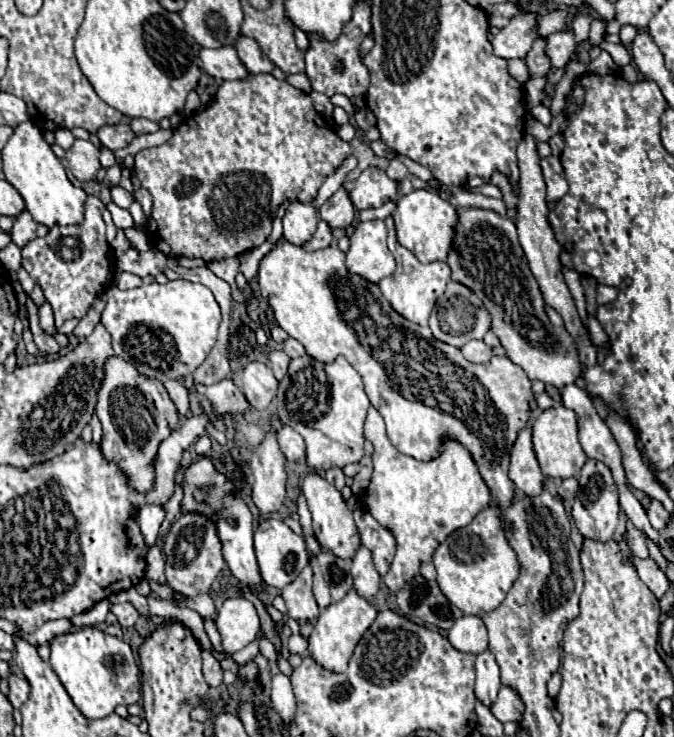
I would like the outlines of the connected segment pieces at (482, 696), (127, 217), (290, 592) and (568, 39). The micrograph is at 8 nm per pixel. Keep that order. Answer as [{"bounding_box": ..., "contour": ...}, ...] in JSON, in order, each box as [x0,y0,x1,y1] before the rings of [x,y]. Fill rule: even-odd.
[{"bounding_box":[476,649,500,705],"contour":[[[490,649],[476,655],[476,697],[484,705],[492,705],[500,691],[500,669]]]},{"bounding_box":[106,201,136,229],"contour":[[[110,201],[106,207],[108,207],[108,211],[112,213],[112,219],[114,219],[116,227],[120,227],[120,229],[136,227],[136,225],[134,225],[134,221],[132,221],[132,215],[130,215],[126,209],[120,209],[120,207],[118,207],[118,205],[114,205],[112,201]]]},{"bounding_box":[282,565,318,621],"contour":[[[306,565],[304,571],[282,589],[282,597],[288,607],[288,617],[296,621],[310,621],[318,619],[318,605],[312,595],[312,567]]]},{"bounding_box":[548,31,574,67],"contour":[[[562,31],[548,39],[548,57],[552,59],[554,67],[566,67],[574,55],[574,31]]]}]

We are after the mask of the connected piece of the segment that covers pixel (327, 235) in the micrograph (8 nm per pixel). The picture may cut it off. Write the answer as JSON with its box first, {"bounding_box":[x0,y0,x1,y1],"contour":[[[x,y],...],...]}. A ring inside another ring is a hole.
{"bounding_box":[302,221,332,251],"contour":[[[320,221],[316,233],[312,235],[310,241],[306,241],[306,243],[302,245],[302,249],[306,249],[306,251],[318,251],[318,249],[328,247],[330,241],[332,241],[332,231],[330,231],[330,227],[328,227],[324,221]]]}

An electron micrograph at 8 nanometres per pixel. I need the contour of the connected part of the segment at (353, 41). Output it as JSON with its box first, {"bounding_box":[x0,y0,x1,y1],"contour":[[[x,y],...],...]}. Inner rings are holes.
{"bounding_box":[306,1,370,97],"contour":[[[358,1],[354,5],[352,19],[346,23],[346,27],[344,27],[340,39],[336,39],[336,43],[324,43],[322,39],[316,39],[316,35],[308,35],[310,49],[306,51],[306,75],[308,75],[314,91],[320,91],[328,97],[334,93],[342,93],[346,97],[366,95],[368,85],[370,85],[370,75],[360,59],[358,47],[368,33],[370,33],[370,5],[366,1]]]}

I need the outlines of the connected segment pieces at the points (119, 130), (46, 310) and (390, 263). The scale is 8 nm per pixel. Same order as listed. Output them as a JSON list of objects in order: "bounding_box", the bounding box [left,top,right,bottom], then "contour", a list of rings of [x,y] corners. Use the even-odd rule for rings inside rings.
[{"bounding_box":[96,123,134,151],"contour":[[[116,123],[116,125],[102,125],[96,131],[96,137],[100,139],[100,143],[104,147],[116,151],[116,149],[124,149],[134,139],[134,133],[132,133],[132,129],[128,125]]]},{"bounding_box":[38,303,56,335],"contour":[[[44,303],[38,311],[40,317],[40,327],[44,333],[48,335],[56,335],[56,327],[54,327],[54,315],[52,315],[52,307],[48,307],[48,303]]]},{"bounding_box":[346,219,396,283],"contour":[[[380,219],[358,223],[346,253],[348,271],[370,283],[380,283],[380,279],[392,275],[396,261],[386,247],[386,235],[386,225]]]}]

